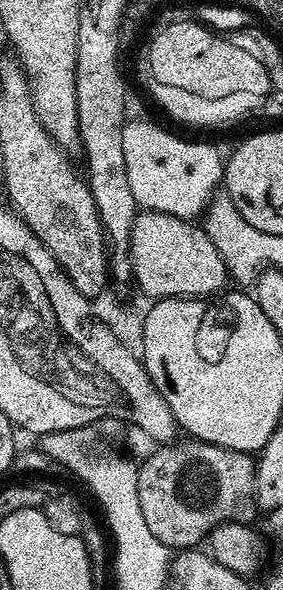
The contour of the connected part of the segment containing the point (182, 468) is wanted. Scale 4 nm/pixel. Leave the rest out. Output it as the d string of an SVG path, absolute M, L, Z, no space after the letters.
M195 439L182 441L157 448L160 450L146 458L144 466L141 464L138 469L142 516L151 533L172 551L199 546L200 537L207 538L212 529L232 523L243 511L244 504L247 501L249 504L256 480L256 461L252 459L245 460L248 461L244 465L245 473L240 469L232 473L232 461L240 461L242 457L238 451Z

